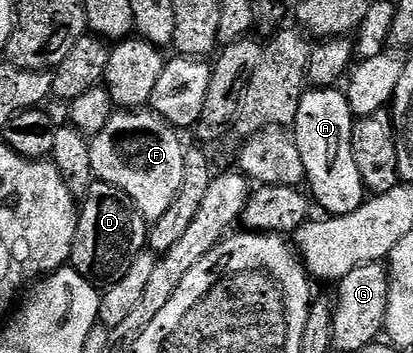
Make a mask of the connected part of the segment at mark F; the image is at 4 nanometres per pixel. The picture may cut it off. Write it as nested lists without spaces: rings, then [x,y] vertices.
[[[150,109],[116,110],[105,129],[90,140],[94,178],[125,192],[144,219],[159,219],[173,205],[185,173],[185,146],[179,135],[176,128]]]

